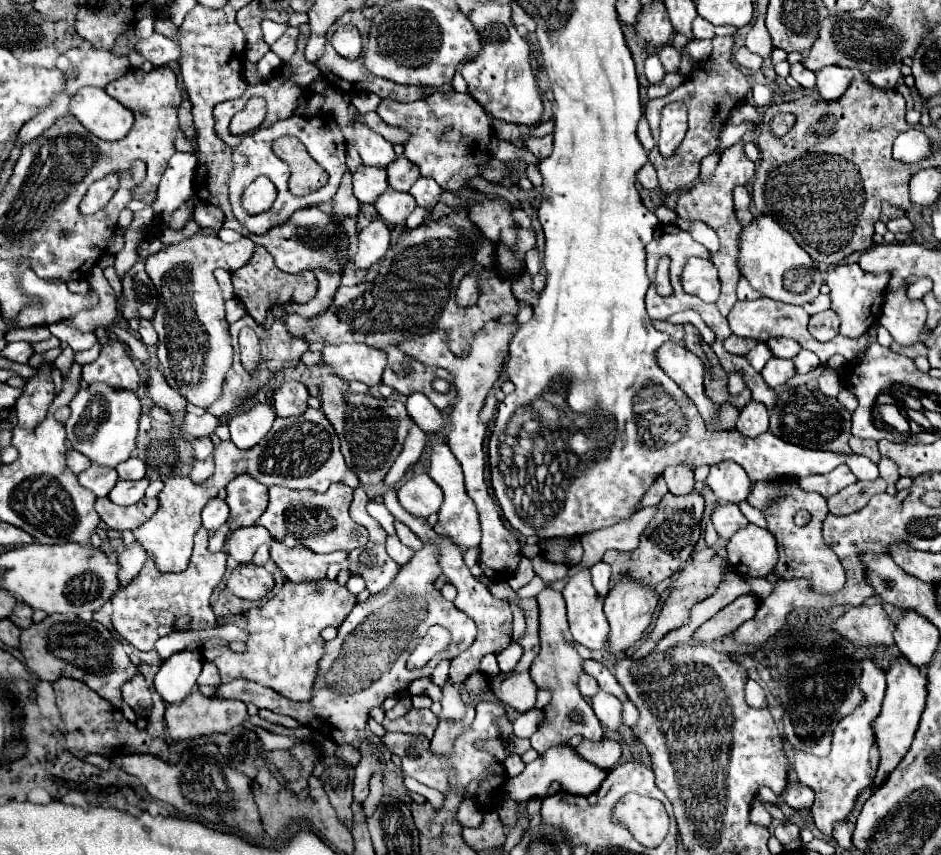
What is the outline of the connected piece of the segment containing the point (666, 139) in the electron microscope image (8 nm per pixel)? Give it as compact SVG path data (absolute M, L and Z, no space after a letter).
M673 102L663 106L661 110L661 136L659 136L659 150L663 156L671 156L679 140L683 140L687 132L687 108L681 102Z

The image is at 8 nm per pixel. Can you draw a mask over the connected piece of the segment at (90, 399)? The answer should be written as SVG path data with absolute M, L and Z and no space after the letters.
M103 382L79 388L75 398L69 402L71 414L65 422L67 440L75 450L85 454L91 462L115 468L119 462L127 460L135 450L137 422L141 416L141 402L131 390L115 390Z

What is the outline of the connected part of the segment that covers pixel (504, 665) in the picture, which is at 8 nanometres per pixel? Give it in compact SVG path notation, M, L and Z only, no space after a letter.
M511 644L511 646L505 648L501 654L497 654L501 672L511 672L511 670L517 666L517 660L521 658L521 654L523 654L523 648L521 648L519 644Z

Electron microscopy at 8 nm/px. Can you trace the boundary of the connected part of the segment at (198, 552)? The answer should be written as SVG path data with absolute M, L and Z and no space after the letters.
M201 528L195 536L195 548L191 554L189 568L185 572L163 574L163 572L157 572L151 560L147 560L143 570L133 578L133 582L127 588L117 590L113 594L113 600L111 600L113 602L113 614L111 614L113 628L127 642L131 642L137 650L151 650L161 636L171 634L173 624L179 616L191 616L193 622L189 630L207 630L217 624L217 618L209 606L209 596L225 574L227 554L225 552L211 554L207 550L207 538L209 538L207 530Z

